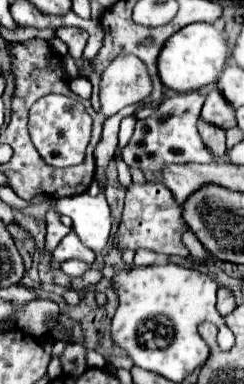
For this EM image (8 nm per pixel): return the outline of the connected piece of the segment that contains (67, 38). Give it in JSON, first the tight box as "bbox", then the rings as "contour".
{"bbox":[54,27,88,61],"contour":[[[60,27],[54,31],[66,45],[68,45],[68,53],[78,61],[82,59],[82,51],[86,47],[88,41],[88,33],[78,29],[78,27]]]}

